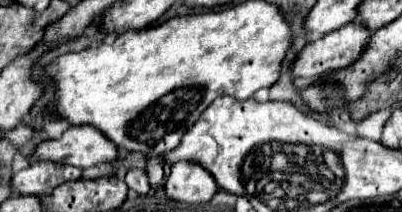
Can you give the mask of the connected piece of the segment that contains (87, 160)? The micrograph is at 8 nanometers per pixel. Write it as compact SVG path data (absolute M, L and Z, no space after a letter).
M74 125L64 131L56 141L42 141L36 147L34 159L58 161L74 167L94 167L100 163L112 163L120 155L120 149L104 137L92 125Z

